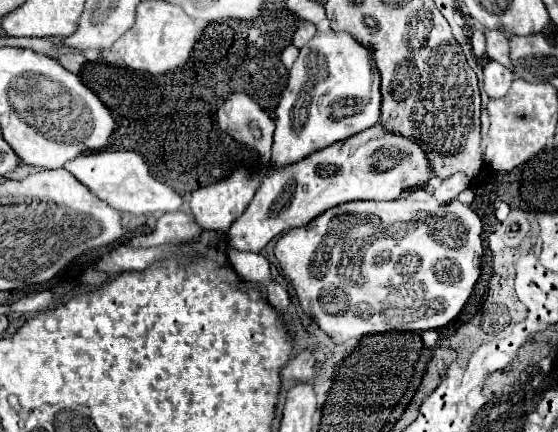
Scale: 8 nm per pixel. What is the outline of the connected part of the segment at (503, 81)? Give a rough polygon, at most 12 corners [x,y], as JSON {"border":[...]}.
{"border":[[497,62],[485,64],[483,88],[491,100],[505,96],[513,74]]}

